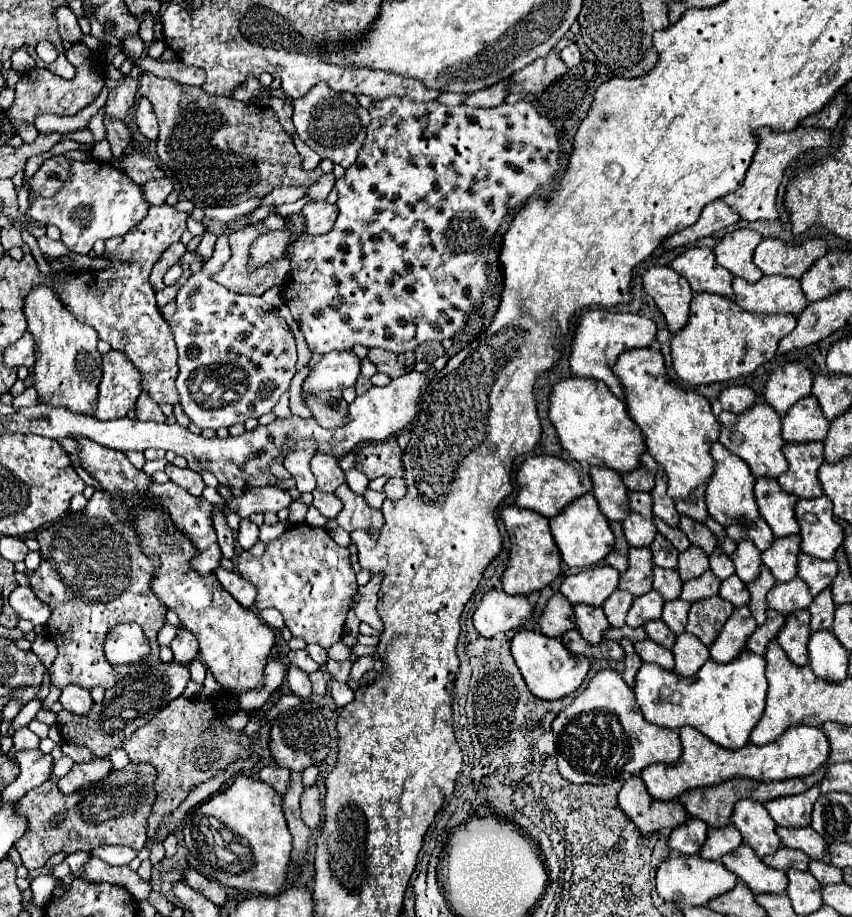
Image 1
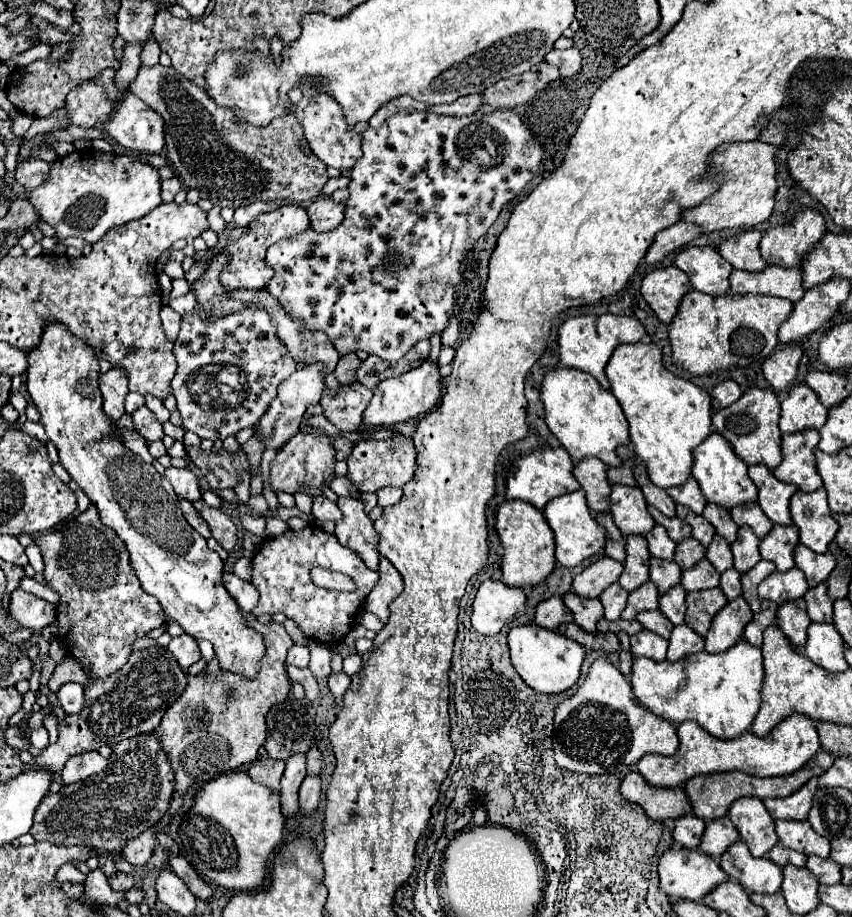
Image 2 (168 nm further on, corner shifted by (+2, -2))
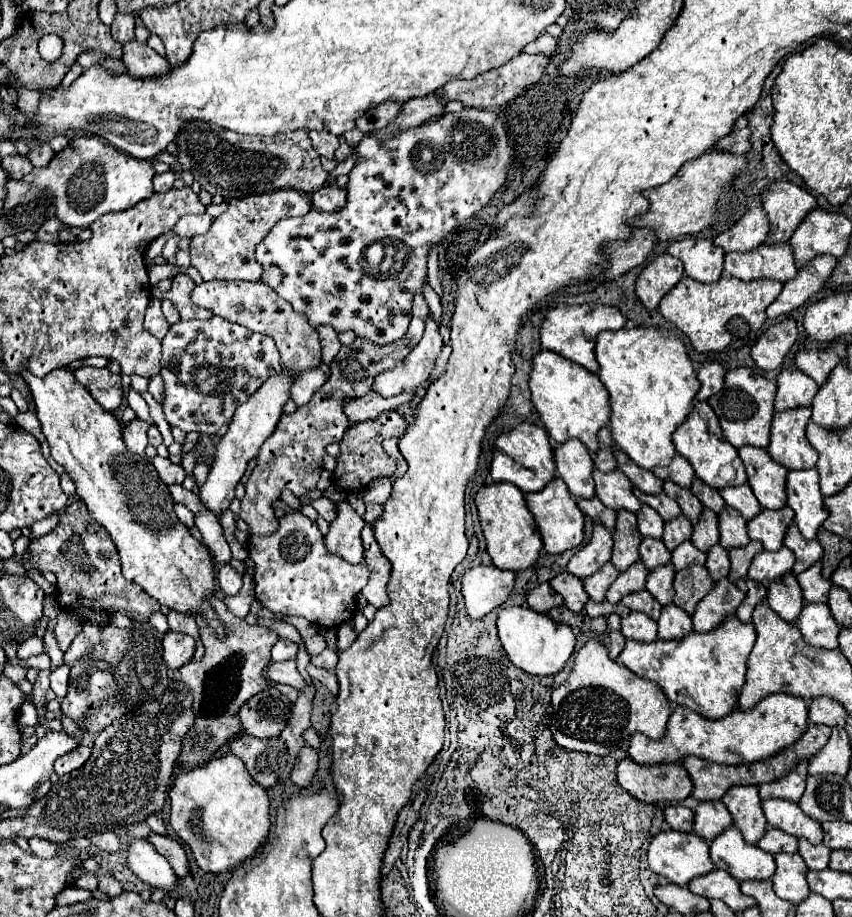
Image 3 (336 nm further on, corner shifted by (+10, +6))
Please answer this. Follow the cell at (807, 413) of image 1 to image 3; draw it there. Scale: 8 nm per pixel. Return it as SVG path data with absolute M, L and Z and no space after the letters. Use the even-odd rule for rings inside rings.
M796 365L782 369L776 377L776 411L786 411L794 407L810 407L818 385L804 371L798 371Z

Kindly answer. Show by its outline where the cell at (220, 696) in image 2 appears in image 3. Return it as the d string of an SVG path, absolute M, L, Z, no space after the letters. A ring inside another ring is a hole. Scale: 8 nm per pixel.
M216 595L208 597L214 613L224 625L226 635L220 639L210 625L206 625L206 619L202 615L196 617L196 623L200 627L200 639L206 647L206 653L200 661L190 661L180 669L180 681L190 687L194 695L194 713L196 723L190 729L190 733L182 741L182 751L178 757L178 765L184 769L192 769L202 765L204 761L210 761L212 755L226 745L234 735L240 735L242 723L238 717L238 711L246 699L252 695L268 689L266 681L266 665L270 663L270 649L278 641L278 635L272 629L260 627L260 625L248 625L244 619L240 621L236 615L232 615L224 601Z

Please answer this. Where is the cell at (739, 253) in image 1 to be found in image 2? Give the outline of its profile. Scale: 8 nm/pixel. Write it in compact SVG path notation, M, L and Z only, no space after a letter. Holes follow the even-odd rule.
M744 231L726 239L718 247L718 251L734 269L758 273L766 267L766 261L762 261L760 251L758 251L760 239L762 239L760 231Z

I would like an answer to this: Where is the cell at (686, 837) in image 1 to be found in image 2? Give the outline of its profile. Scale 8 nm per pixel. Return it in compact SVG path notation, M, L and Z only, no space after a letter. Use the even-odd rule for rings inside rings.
M684 815L684 817L676 819L672 837L678 845L682 845L686 849L696 849L700 845L704 827L706 827L706 823L702 819L698 819L696 815Z

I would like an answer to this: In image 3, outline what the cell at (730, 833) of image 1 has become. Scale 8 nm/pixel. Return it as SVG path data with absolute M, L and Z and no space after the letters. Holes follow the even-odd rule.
M700 801L694 809L694 831L708 843L730 825L732 815L722 801Z

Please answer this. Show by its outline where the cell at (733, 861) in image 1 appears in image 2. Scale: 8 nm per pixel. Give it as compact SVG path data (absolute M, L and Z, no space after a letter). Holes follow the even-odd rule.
M736 841L722 857L720 867L750 893L778 893L782 869L766 857L752 857L744 841Z

